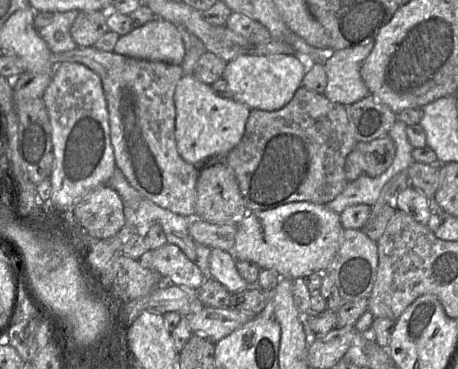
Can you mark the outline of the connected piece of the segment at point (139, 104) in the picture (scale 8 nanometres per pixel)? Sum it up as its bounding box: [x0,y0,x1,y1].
[53,46,205,217]

